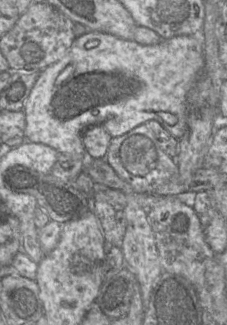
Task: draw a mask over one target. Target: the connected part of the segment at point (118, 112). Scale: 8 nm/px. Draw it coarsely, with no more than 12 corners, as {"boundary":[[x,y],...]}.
{"boundary":[[202,30],[75,38],[39,72],[25,139],[83,154],[156,120],[179,140]]}

